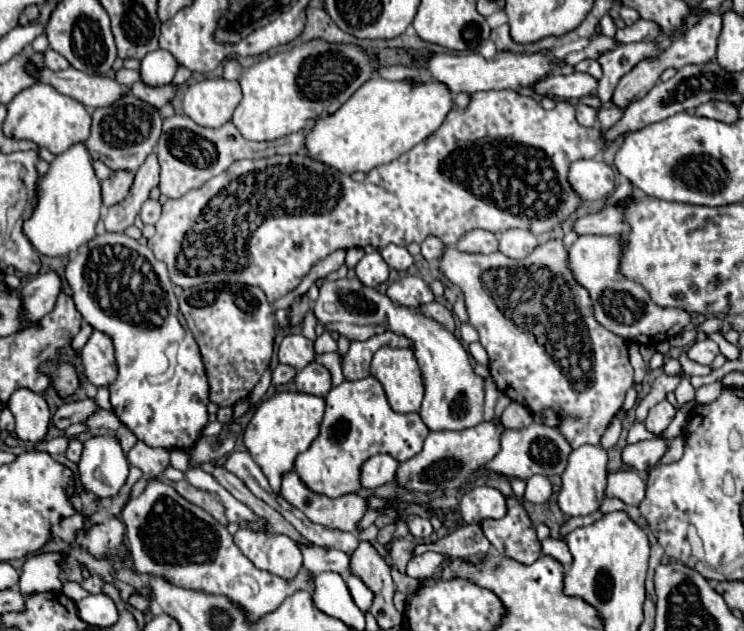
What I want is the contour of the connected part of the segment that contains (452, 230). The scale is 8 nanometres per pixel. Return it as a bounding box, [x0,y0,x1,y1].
[149,90,607,304]

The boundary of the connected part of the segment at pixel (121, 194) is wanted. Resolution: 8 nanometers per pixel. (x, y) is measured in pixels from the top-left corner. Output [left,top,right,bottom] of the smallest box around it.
[101,172,135,206]

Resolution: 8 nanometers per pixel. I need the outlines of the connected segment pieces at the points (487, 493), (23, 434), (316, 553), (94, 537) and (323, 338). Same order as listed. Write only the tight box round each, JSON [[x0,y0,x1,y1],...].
[[459,486,507,524],[9,388,51,442],[299,544,349,576],[75,518,129,560],[315,332,337,354]]

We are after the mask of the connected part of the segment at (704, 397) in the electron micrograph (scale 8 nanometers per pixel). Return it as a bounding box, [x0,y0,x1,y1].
[695,382,723,404]

